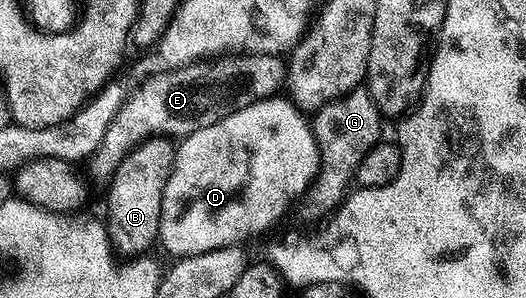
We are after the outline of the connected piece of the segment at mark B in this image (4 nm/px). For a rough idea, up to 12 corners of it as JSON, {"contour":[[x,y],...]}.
{"contour":[[153,136],[108,186],[108,239],[140,256],[159,239],[174,142]]}

